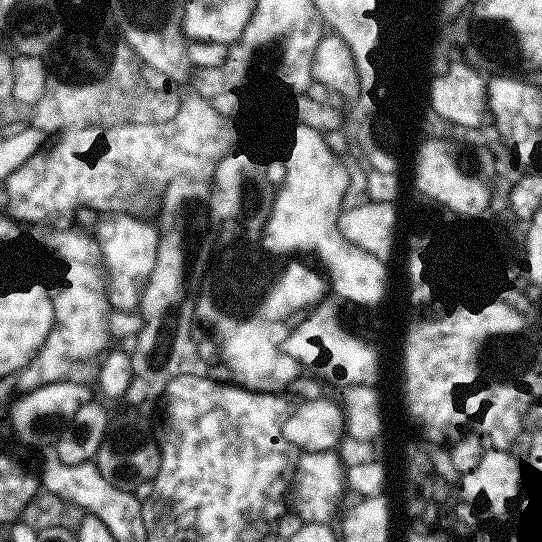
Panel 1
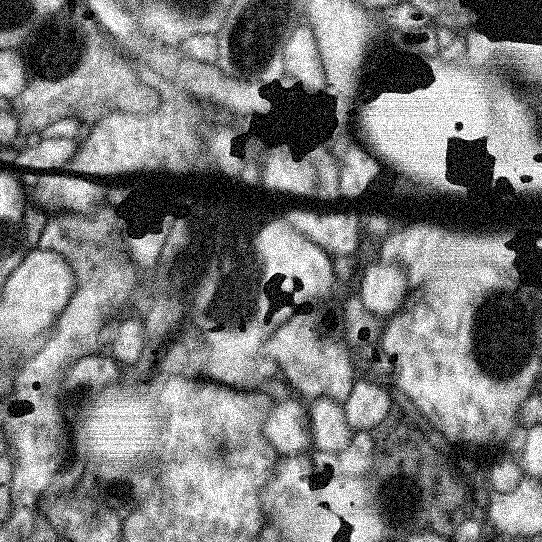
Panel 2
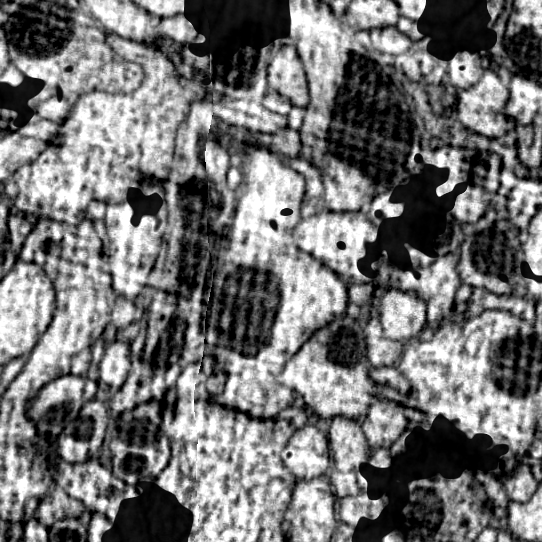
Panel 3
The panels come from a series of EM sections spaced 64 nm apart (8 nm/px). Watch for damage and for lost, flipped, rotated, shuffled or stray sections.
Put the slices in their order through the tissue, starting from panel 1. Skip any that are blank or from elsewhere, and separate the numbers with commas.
1, 3, 2

